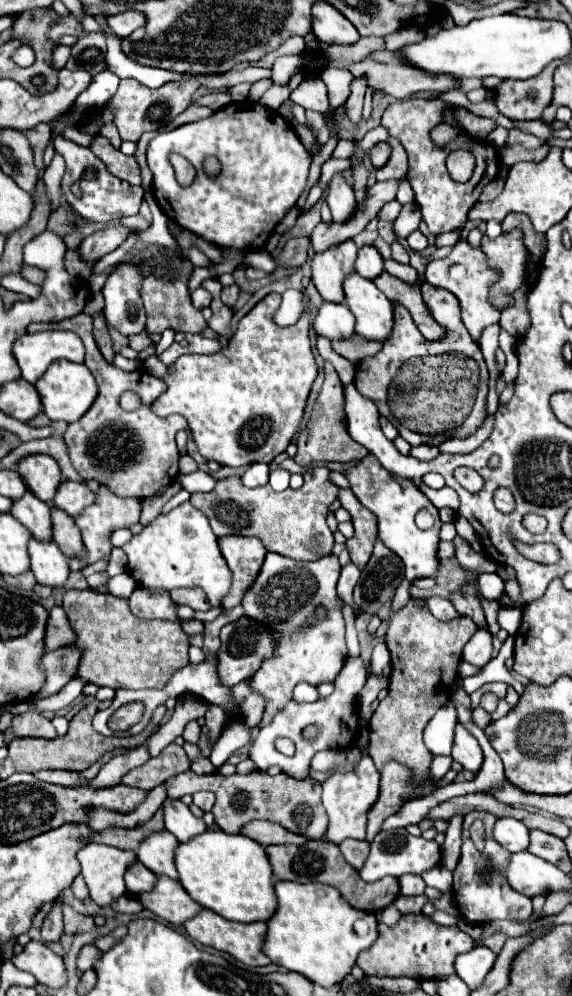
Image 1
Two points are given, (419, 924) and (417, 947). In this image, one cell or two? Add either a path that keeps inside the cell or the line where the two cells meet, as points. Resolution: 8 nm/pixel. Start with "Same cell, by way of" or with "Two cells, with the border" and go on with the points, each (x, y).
Same cell, by way of (419, 936)

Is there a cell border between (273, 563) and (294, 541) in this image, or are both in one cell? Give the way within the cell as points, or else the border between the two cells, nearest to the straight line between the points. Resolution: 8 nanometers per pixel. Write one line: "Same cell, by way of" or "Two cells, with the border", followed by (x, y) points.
Two cells, with the border (267, 552), (275, 552), (276, 554), (299, 561), (314, 561), (332, 553)

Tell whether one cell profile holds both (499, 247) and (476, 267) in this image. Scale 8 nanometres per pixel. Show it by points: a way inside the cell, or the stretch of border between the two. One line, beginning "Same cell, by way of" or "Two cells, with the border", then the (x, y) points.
Two cells, with the border (480, 247), (480, 250), (482, 250), (483, 255), (486, 257), (487, 267), (499, 272), (499, 278), (490, 286), (488, 302), (494, 308), (501, 311)

